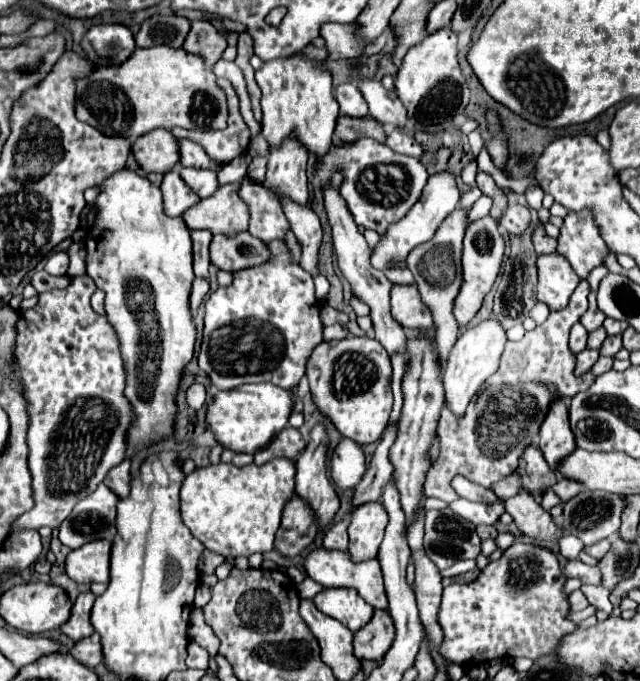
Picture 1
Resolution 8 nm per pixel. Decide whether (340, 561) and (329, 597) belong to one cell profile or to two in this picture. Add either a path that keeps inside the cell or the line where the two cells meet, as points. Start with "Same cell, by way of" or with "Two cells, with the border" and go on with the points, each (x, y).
Two cells, with the border (324, 588), (354, 588), (354, 590), (358, 591), (358, 594), (368, 604), (370, 604), (372, 608), (375, 609)

